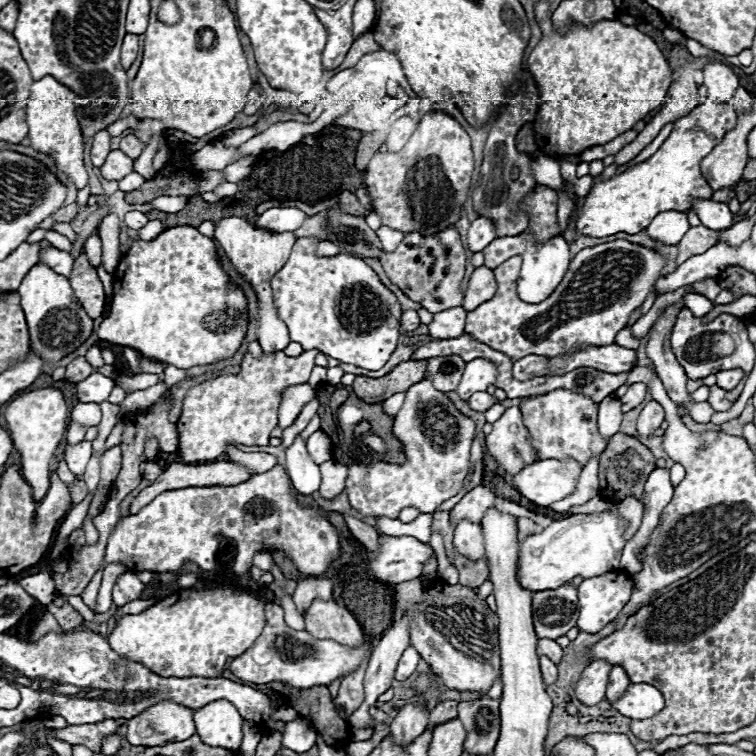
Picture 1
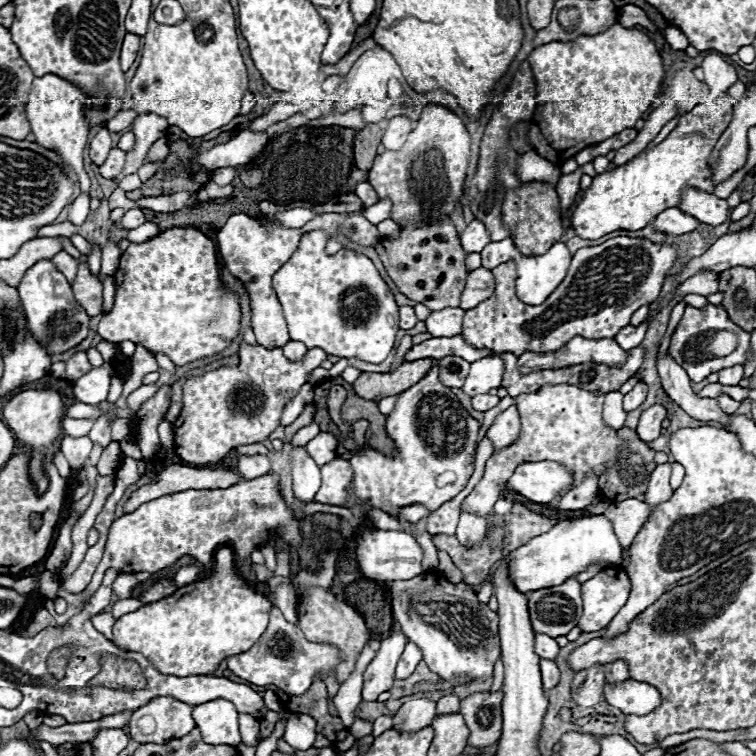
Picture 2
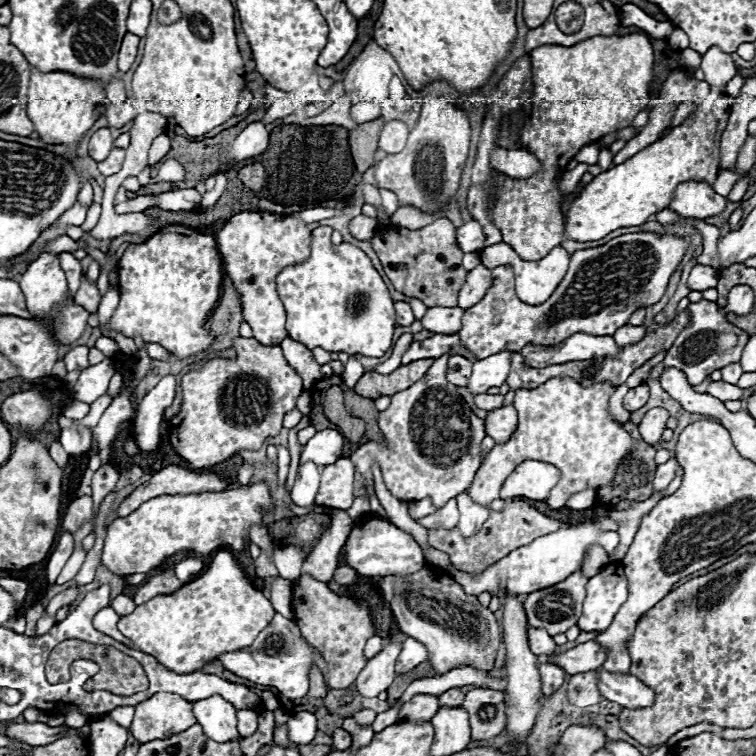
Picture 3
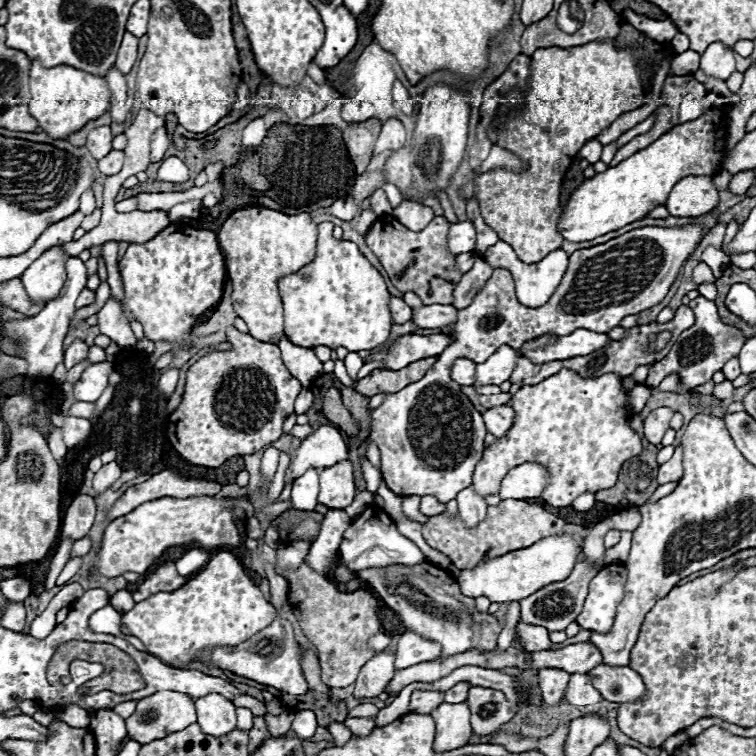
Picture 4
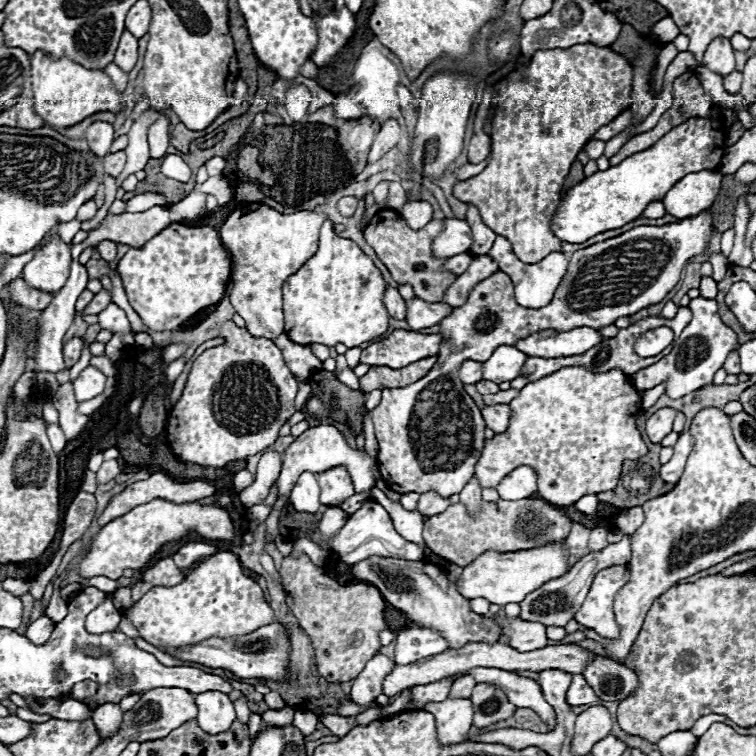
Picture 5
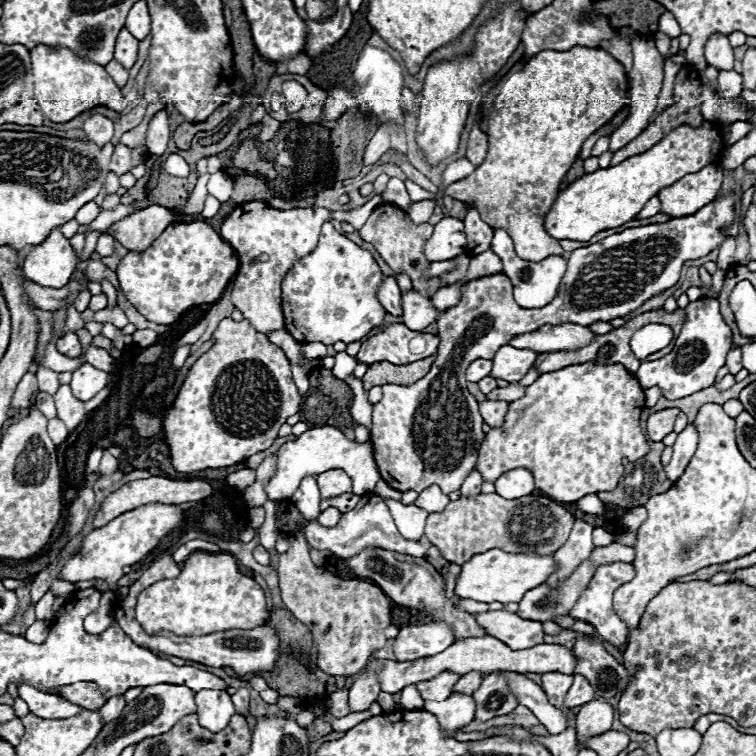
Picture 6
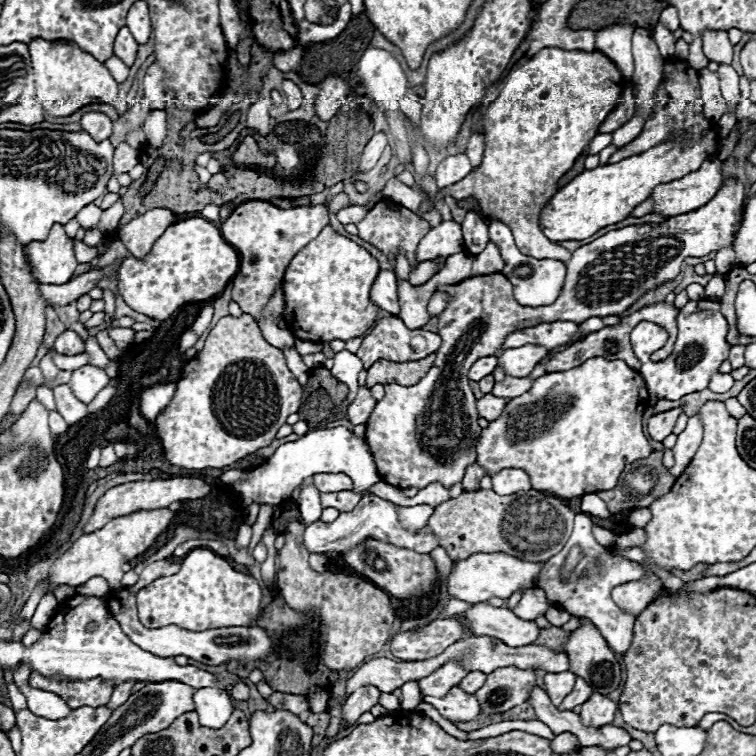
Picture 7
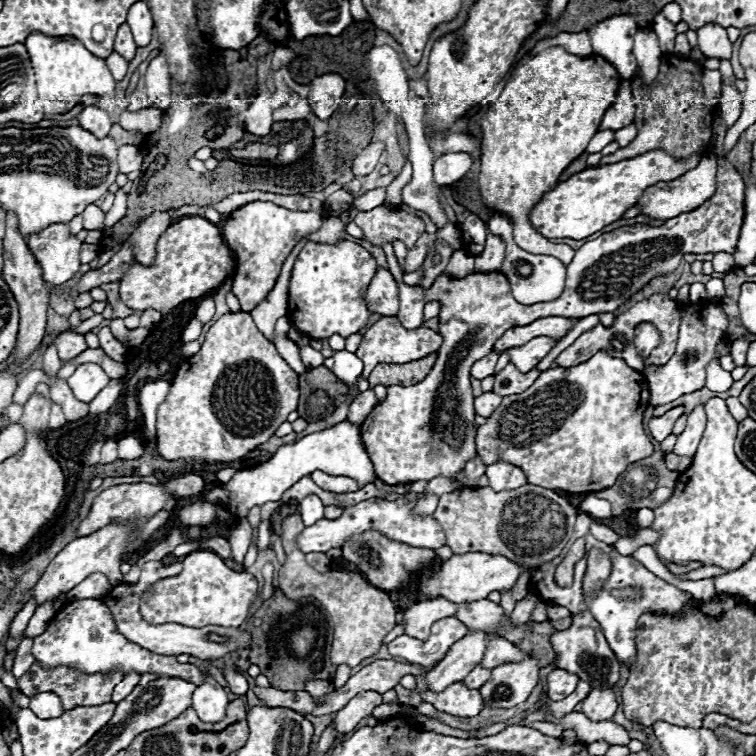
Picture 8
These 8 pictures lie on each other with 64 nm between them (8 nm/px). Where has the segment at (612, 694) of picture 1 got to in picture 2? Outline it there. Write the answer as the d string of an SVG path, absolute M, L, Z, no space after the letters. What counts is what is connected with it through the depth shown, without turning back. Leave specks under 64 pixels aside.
M614 660L604 664L604 674L608 682L624 682L628 680L628 664L624 660Z

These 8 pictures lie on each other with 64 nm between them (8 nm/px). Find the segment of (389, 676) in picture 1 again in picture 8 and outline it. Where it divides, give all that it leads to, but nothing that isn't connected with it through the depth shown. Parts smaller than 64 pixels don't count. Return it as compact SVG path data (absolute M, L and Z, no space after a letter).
M360 692L358 696L354 696L342 710L336 712L334 718L334 730L338 732L338 738L344 736L346 732L352 732L358 728L360 720L372 716L372 710L376 706L382 704L382 694L378 692Z

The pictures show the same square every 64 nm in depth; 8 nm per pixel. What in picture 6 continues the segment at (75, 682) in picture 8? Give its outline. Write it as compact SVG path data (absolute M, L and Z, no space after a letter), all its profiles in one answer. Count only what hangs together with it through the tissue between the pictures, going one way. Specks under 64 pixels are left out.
M92 682L68 684L64 688L52 688L52 692L62 696L64 700L68 700L72 704L80 704L82 708L88 708L88 710L98 710L106 702L100 688L96 684L92 684Z

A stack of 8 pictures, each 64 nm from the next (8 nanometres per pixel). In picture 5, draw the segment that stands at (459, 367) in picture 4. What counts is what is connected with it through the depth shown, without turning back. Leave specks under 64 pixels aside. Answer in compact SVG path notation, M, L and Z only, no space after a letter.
M468 360L460 366L460 380L464 384L476 384L482 380L482 366L484 362L474 362L474 360Z

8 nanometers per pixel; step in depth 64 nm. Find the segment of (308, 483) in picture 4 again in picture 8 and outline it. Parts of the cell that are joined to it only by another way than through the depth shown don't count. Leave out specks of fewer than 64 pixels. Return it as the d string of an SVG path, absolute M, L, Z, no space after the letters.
M310 494L306 496L302 502L300 502L300 512L302 512L302 520L306 526L312 526L316 524L322 514L324 514L324 504L322 500L316 496L316 494Z

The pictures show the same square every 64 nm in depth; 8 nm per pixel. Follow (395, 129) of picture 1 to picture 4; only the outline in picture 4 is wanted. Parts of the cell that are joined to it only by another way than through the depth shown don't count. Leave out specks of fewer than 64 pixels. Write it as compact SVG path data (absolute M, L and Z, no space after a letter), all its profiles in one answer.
M390 118L382 124L382 132L378 136L378 142L372 154L378 156L384 150L400 150L404 146L404 140L406 140L406 132L404 132L402 122L396 118Z

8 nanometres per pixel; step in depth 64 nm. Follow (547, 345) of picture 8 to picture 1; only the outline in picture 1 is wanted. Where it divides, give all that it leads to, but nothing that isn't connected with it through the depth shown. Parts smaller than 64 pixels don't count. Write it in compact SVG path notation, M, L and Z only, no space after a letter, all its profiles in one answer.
M476 358L468 362L456 392L462 400L468 400L474 392L486 392L488 386L496 384L496 378L498 378L498 364L484 358Z

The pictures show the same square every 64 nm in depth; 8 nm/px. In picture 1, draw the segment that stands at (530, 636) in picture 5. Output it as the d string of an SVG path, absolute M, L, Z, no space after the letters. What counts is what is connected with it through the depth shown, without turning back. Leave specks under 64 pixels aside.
M540 638L538 640L538 654L540 656L548 656L552 662L560 662L562 660L562 648L554 642L554 640L544 640L544 638Z

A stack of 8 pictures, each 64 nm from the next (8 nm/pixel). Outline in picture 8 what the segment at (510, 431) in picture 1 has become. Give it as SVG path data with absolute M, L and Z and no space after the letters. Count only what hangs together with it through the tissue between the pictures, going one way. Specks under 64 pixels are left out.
M484 392L484 394L480 394L480 396L476 396L474 398L474 408L476 408L476 414L480 414L480 416L484 416L484 418L488 418L496 408L498 408L498 404L500 404L500 396L496 396L494 392Z

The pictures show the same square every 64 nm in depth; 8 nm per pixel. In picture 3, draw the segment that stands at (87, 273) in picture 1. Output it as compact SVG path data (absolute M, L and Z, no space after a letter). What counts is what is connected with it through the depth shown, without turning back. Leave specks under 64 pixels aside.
M84 278L80 290L78 290L76 298L74 298L74 304L84 306L90 312L96 312L98 310L98 304L100 304L100 292L98 292L98 288Z

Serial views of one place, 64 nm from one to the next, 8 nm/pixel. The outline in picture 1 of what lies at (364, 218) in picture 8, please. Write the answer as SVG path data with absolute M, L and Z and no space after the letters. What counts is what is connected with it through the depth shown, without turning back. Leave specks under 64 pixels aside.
M454 226L436 234L408 232L394 252L380 252L380 262L388 278L414 302L420 302L430 312L442 312L462 306L462 280L466 266L466 248Z

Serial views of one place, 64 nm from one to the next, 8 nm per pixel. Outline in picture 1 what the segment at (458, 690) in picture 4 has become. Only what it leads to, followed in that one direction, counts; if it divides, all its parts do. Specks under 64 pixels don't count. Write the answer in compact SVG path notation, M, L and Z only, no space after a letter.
M442 700L442 702L438 702L438 704L434 706L434 710L432 710L432 714L430 714L430 724L428 724L428 728L432 730L436 724L442 724L442 722L446 722L446 720L456 718L456 716L458 716L456 706L458 706L456 700Z

